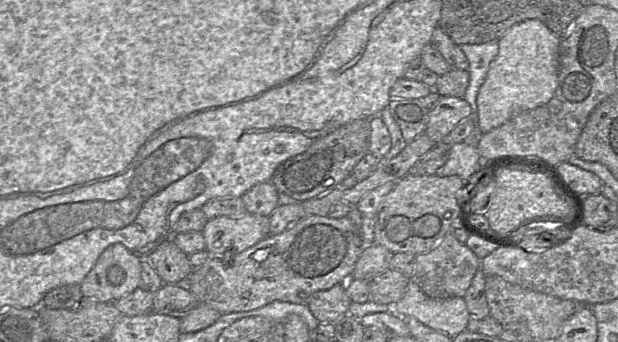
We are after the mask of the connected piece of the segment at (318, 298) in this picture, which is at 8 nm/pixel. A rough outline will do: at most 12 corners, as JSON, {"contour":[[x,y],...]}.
{"contour":[[345,284],[314,292],[306,305],[319,322],[348,314]]}

